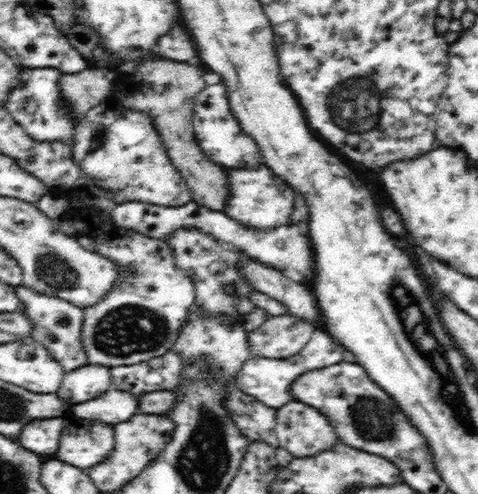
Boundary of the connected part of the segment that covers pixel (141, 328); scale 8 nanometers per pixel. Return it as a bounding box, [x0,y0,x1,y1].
[81,226,195,366]

